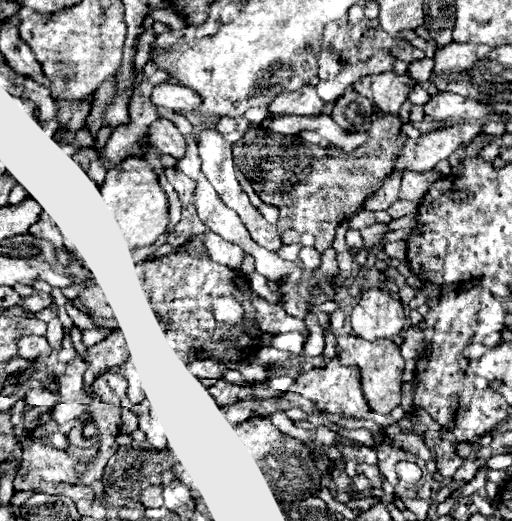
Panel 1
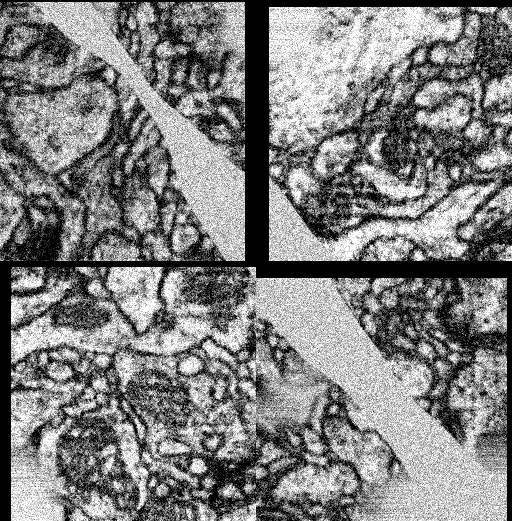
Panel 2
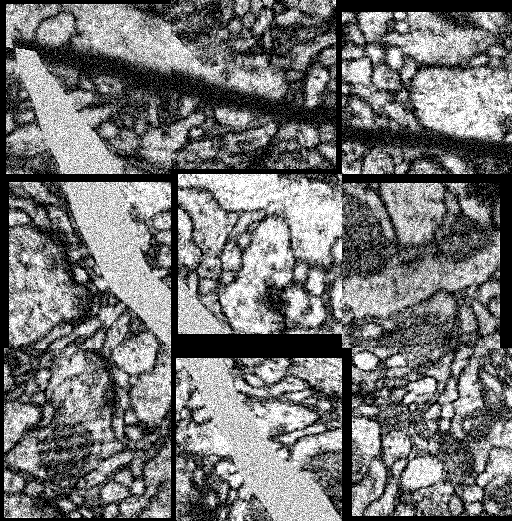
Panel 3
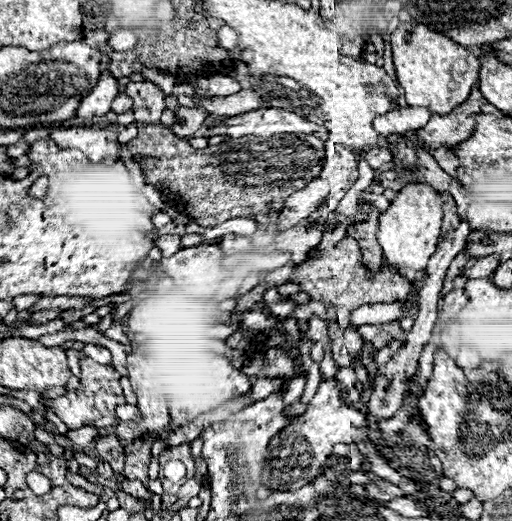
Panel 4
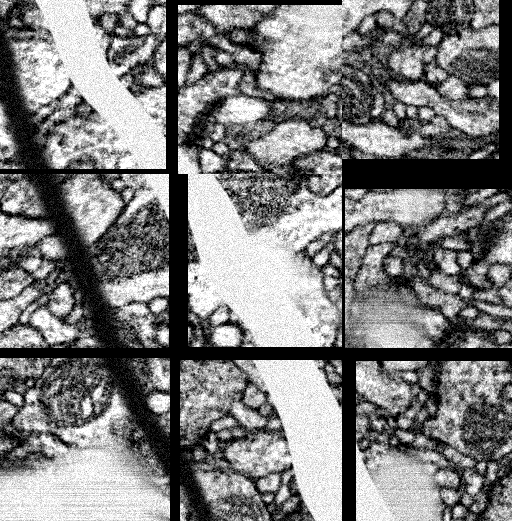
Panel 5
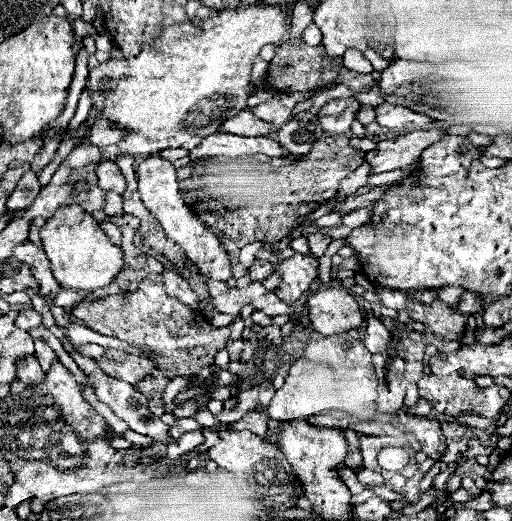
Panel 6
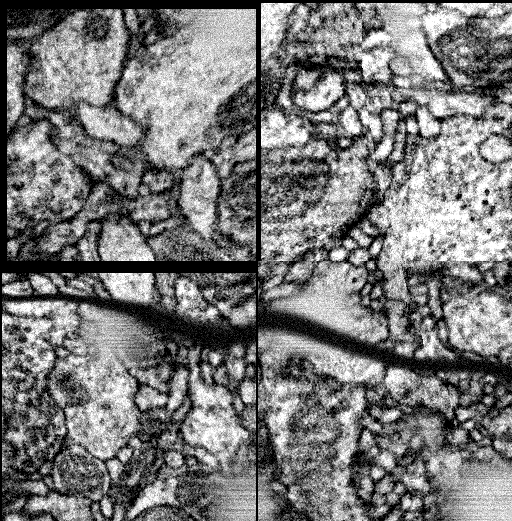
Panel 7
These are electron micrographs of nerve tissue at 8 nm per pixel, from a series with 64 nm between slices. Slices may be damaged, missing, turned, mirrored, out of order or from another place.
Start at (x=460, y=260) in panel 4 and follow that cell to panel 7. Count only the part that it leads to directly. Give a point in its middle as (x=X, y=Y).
(x=68, y=254)

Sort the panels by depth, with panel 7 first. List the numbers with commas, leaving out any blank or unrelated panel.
7, 4, 6, 1, 2, 3, 5

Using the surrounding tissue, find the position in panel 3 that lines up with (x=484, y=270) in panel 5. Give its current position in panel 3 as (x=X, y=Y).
(x=66, y=296)

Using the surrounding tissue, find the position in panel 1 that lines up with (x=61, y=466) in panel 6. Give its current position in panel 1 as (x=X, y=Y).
(x=72, y=452)

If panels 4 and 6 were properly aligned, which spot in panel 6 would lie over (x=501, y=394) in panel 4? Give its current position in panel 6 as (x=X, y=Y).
(x=16, y=414)

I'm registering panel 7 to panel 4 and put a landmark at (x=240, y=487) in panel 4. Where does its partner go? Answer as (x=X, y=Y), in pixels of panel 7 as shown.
(x=310, y=474)

